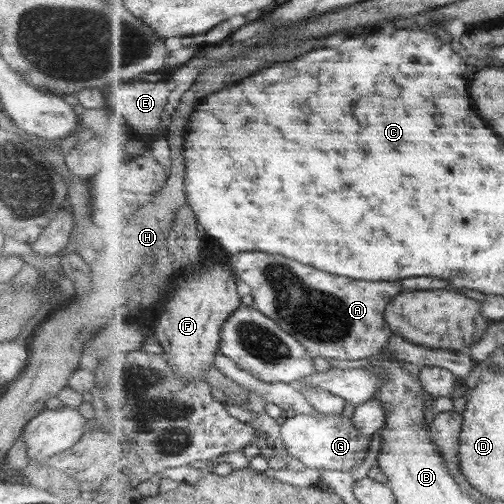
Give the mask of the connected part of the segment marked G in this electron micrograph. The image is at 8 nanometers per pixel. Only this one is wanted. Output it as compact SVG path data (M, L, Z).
M318 412L313 416L296 414L286 418L280 426L280 436L289 455L300 461L307 469L349 471L365 462L369 452L368 438L352 421L345 418L343 412L323 414Z

